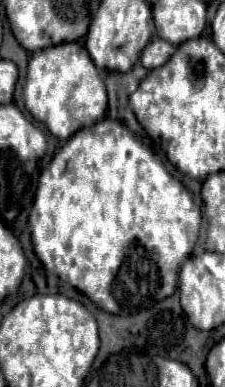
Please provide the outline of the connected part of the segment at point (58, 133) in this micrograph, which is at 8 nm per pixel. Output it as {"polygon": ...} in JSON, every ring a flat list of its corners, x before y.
{"polygon":[[66,42,32,54,24,86,24,102,28,112,38,122,44,122,50,134,58,140,68,140,76,130,102,120,108,108,104,80,80,42]]}

